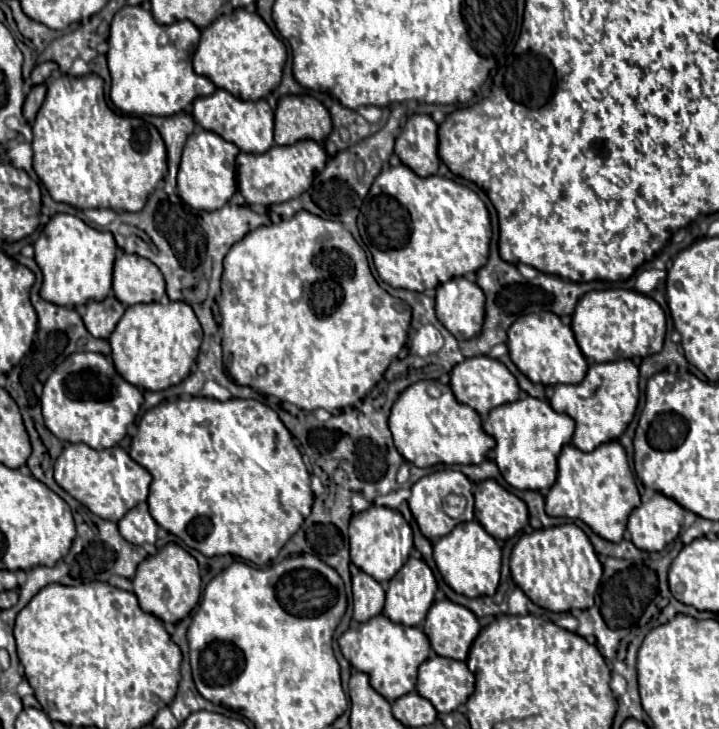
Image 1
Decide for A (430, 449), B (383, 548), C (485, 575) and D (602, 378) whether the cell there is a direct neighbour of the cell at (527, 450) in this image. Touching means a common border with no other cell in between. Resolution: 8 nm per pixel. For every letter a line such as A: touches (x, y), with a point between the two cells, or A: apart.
A: touches (488, 434)
B: apart
C: apart
D: touches (566, 414)

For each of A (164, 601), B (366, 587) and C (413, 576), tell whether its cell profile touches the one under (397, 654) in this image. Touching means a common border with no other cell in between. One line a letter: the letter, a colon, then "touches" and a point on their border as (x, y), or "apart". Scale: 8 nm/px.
A: apart
B: touches (368, 619)
C: touches (398, 622)

